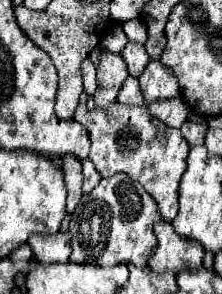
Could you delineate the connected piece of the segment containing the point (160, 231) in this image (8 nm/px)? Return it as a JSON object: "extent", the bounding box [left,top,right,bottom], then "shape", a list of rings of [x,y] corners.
{"extent":[148,220,204,274],"shape":[[[166,220],[154,224],[154,234],[158,244],[148,260],[148,266],[154,272],[172,270],[178,274],[180,270],[196,270],[202,266],[204,248],[200,242],[176,234]]]}

